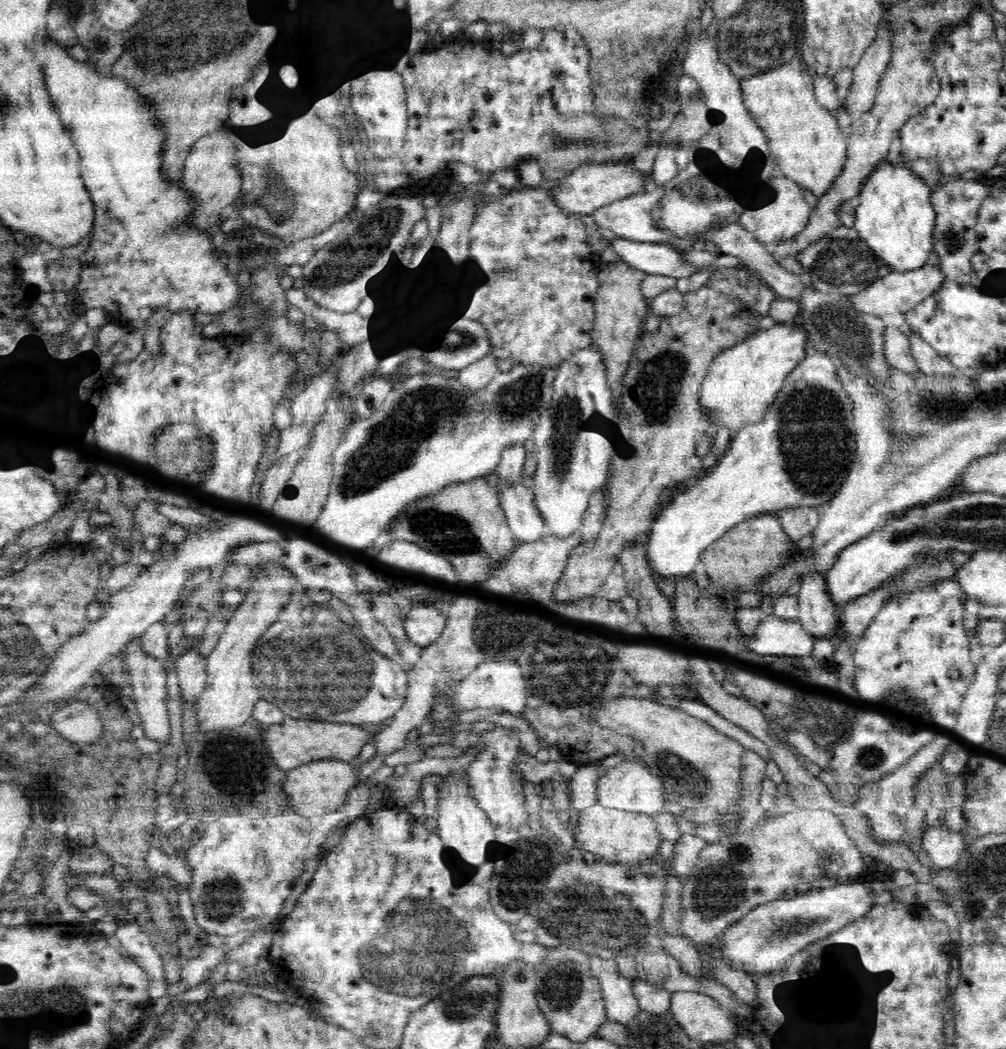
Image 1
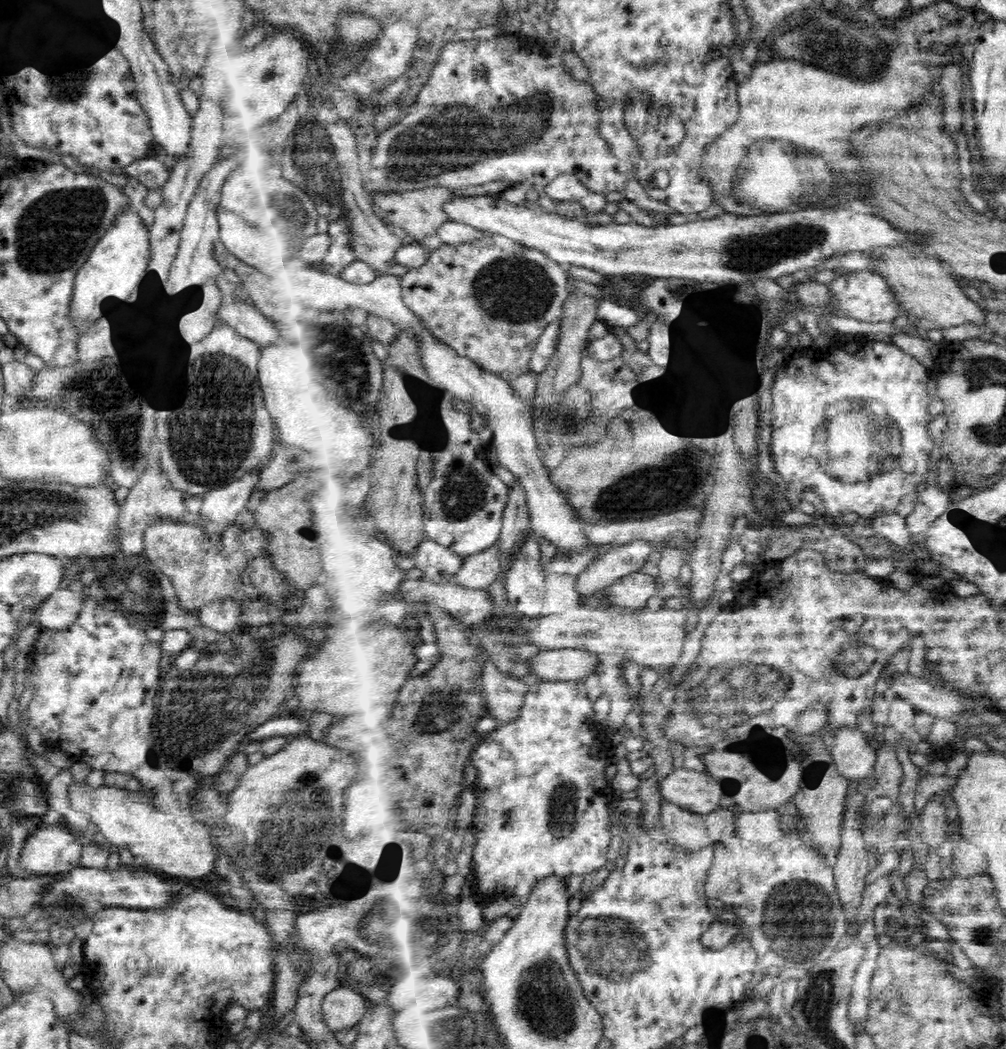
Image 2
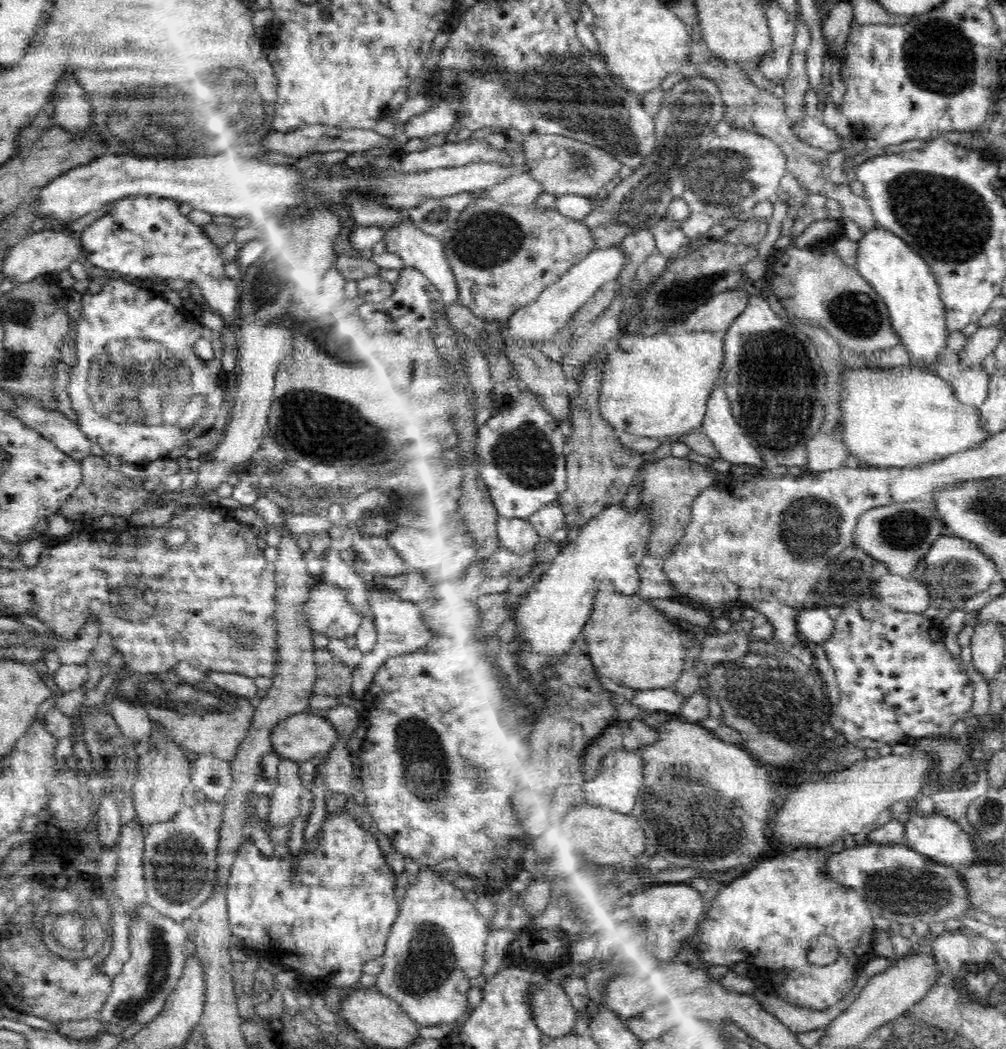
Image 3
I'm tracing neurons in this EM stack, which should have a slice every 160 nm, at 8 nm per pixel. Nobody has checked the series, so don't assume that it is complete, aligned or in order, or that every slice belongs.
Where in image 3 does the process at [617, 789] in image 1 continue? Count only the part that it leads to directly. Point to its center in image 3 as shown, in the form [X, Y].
[620, 780]

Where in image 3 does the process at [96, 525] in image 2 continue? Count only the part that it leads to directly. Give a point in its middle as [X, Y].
[989, 512]

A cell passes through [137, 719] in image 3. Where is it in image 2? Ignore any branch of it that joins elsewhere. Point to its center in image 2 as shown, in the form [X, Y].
[853, 759]

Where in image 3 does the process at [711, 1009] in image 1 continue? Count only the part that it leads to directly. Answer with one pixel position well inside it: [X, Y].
[628, 997]

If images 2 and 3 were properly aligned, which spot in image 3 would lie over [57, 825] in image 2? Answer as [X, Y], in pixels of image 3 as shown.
[912, 807]

